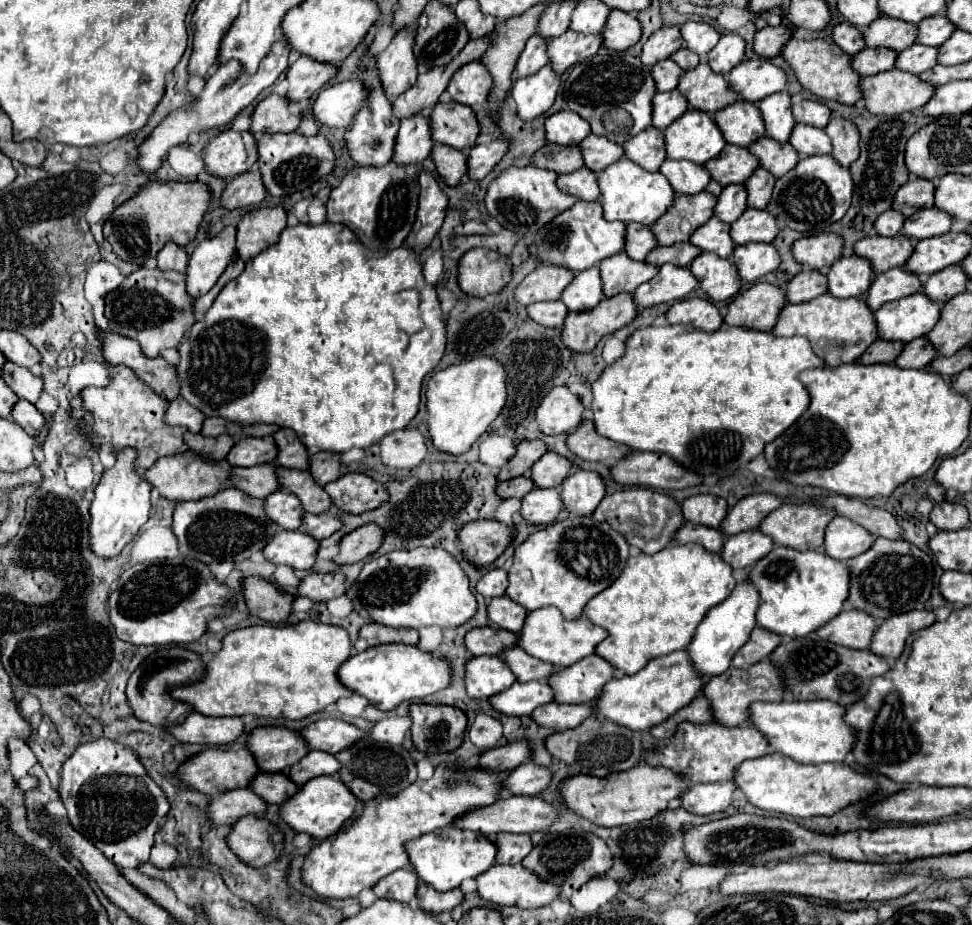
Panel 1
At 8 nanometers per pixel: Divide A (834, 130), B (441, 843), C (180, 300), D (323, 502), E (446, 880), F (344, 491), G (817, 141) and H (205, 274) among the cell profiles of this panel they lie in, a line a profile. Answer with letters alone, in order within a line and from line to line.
A
B E
C
D
F
G
H

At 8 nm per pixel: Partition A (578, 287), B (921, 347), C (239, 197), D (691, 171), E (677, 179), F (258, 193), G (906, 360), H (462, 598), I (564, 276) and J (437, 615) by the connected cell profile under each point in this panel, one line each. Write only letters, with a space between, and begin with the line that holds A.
A
B G
C F
D E
H J
I

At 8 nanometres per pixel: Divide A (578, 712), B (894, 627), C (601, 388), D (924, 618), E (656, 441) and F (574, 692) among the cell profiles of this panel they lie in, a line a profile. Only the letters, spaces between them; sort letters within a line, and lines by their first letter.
A
B D
C E
F

